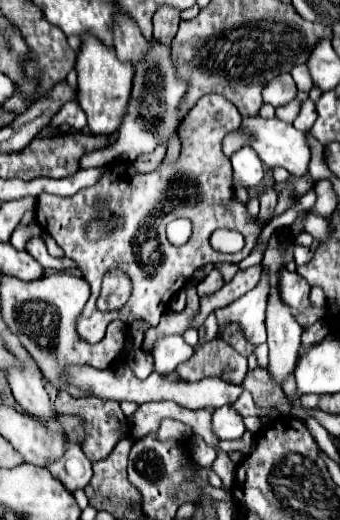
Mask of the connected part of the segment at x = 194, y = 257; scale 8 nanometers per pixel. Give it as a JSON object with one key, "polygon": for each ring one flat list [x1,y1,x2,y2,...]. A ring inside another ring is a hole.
{"polygon":[[207,94,199,98,199,102,189,110,181,124,181,154,173,166,161,166,149,174,137,174,129,162,111,164,109,172,105,172,105,176,95,186,81,188,75,196,37,196,37,222,47,234,55,238,65,256,75,262,75,268,91,286,91,298,75,322,75,330,81,338,85,338,85,342,101,342,107,324,115,318,125,324,143,320,149,326,157,326,161,316,169,310,171,298,185,286,197,268,217,262,241,262,253,250,261,228,255,224,255,218,247,216,245,204,241,204,235,196,235,190,229,184,229,158,221,150,223,138,237,130,239,124,241,114,233,102,221,94],[97,196,107,198,107,206,99,212,93,210,93,200],[175,218,187,218,193,222,193,234,183,246,171,246,165,238,165,226],[93,220,121,220,123,224,111,230,105,238,101,236,99,240,87,240,85,232],[217,228,243,234,243,250,237,254,223,254,213,250,209,236],[109,270,121,270,127,274,133,290,125,306,101,312,95,302,99,298,103,276]]}

